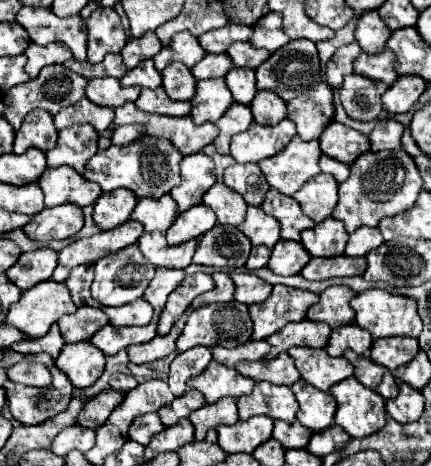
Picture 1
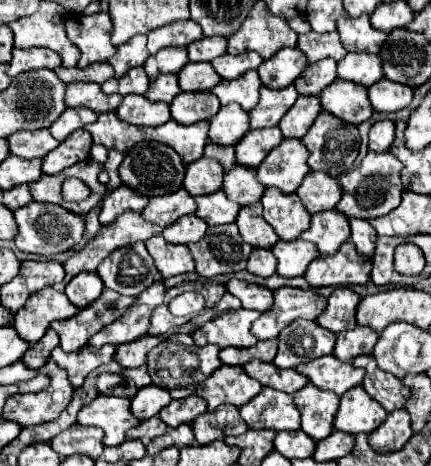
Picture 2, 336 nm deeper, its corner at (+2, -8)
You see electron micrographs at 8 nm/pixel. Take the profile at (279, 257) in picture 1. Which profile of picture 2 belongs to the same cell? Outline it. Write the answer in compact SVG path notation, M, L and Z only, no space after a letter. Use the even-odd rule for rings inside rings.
M301 238L291 240L291 242L279 240L271 250L277 258L277 274L285 278L303 276L309 262L313 262L319 256L315 244L305 242Z

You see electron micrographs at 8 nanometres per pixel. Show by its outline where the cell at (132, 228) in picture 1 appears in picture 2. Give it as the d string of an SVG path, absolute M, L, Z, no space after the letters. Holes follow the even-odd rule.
M125 212L119 218L115 218L115 222L101 226L101 230L97 232L97 236L79 252L75 252L63 266L65 266L65 280L61 284L55 284L55 290L63 290L67 286L67 282L77 276L83 270L97 270L97 266L101 264L101 260L105 256L109 256L115 248L133 244L133 242L145 242L147 238L161 234L163 228L159 228L157 224L151 224L147 220L143 220L143 216L139 212Z

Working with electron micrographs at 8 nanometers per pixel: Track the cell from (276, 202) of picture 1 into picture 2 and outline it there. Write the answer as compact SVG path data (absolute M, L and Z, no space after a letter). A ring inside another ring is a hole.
M267 188L263 198L263 218L273 226L281 240L295 240L309 228L311 214L303 208L299 196L283 194L277 188Z

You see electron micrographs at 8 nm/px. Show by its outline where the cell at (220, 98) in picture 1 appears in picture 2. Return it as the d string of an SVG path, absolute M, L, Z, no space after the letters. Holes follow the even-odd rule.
M179 92L171 102L171 118L179 124L209 120L219 110L219 98L211 92Z

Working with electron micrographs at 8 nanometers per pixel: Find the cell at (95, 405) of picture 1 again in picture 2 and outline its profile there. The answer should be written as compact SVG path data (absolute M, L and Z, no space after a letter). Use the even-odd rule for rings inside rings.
M99 394L89 406L79 412L77 422L81 426L97 426L105 432L105 446L119 446L125 442L129 428L135 428L139 420L131 416L129 400L117 396Z

